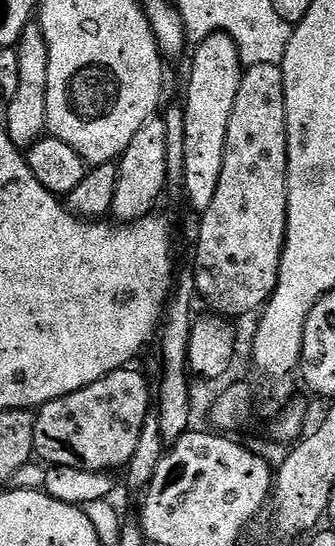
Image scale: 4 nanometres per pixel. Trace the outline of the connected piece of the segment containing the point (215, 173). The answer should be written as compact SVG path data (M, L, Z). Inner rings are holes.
M215 33L195 46L192 70L188 73L188 94L182 108L186 119L186 151L184 152L183 196L188 196L196 213L203 215L218 191L218 179L222 176L222 163L226 155L226 131L230 127L230 115L234 111L234 99L238 99L238 87L244 78L246 66L240 62L240 52L225 33Z

